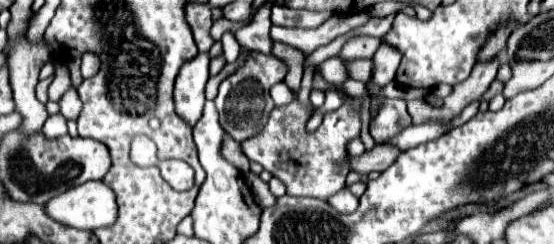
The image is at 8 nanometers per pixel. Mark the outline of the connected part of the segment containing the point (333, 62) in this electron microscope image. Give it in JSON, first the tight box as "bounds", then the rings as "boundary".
{"bounds":[318,56,348,84],"boundary":[[[336,56],[336,58],[328,58],[328,60],[322,62],[318,68],[320,68],[324,80],[330,82],[330,84],[344,84],[344,80],[348,80],[346,68],[344,68],[342,60],[338,60],[338,56]]]}

